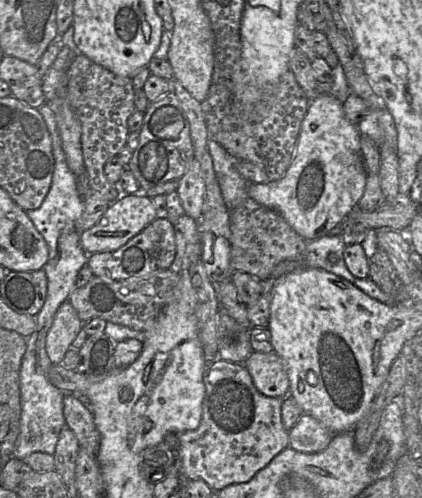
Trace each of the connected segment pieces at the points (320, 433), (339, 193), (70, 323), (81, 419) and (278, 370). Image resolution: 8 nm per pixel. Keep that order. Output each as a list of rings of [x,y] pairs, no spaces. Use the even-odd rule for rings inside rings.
[[[303,414],[289,431],[289,446],[302,453],[318,453],[327,448],[333,437],[316,418]]]
[[[329,94],[317,95],[310,101],[302,121],[293,160],[285,176],[267,183],[249,183],[249,197],[277,211],[305,240],[327,236],[357,208],[364,193],[367,172],[360,137],[357,126],[346,118],[342,102]]]
[[[69,300],[58,308],[46,337],[46,352],[52,364],[61,364],[66,352],[83,327]]]
[[[65,393],[63,415],[66,426],[73,431],[80,447],[96,455],[100,444],[100,433],[95,426],[91,411],[75,395]]]
[[[253,351],[243,363],[257,390],[265,396],[285,398],[290,382],[282,359],[274,352]]]

